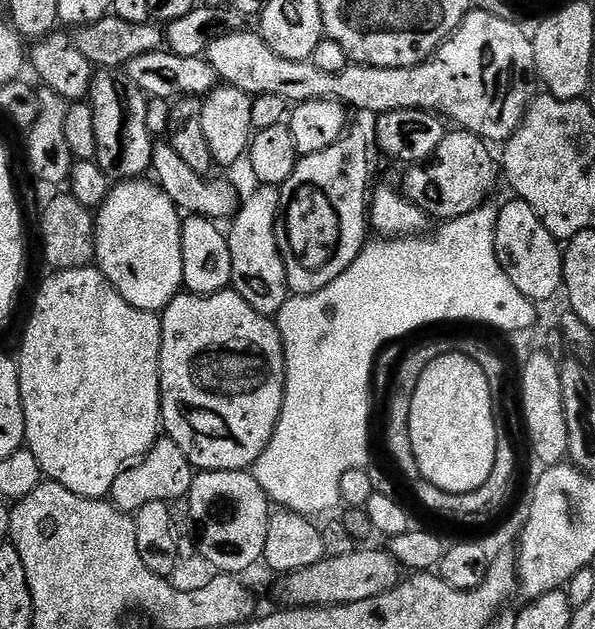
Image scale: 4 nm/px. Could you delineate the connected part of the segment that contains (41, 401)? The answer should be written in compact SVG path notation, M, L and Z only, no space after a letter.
M95 266L87 268L66 268L51 273L52 277L40 288L36 296L36 305L32 308L32 317L28 320L28 329L24 332L24 345L20 348L20 385L22 386L22 410L26 414L26 447L38 458L41 473L51 483L66 486L83 500L102 500L111 493L114 478L133 462L143 460L162 436L162 417L160 415L160 351L162 350L161 317L154 312L138 310L114 290L114 286Z

